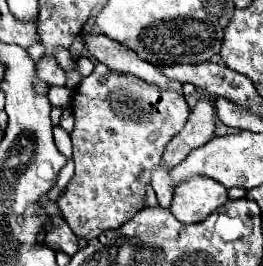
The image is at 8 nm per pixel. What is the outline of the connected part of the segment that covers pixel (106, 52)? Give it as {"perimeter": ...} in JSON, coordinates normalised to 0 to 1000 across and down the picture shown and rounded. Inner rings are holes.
{"perimeter":[[[319,132],[319,162],[335,184],[335,207],[350,207],[365,229],[411,244],[426,267],[449,274],[494,274],[570,320],[593,320],[608,335],[646,335],[669,357],[700,365],[692,320],[662,297],[639,297],[601,252],[570,244],[563,229],[540,229],[510,192],[487,192],[487,177],[395,139],[395,132]]]}

